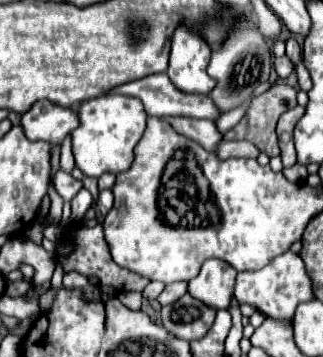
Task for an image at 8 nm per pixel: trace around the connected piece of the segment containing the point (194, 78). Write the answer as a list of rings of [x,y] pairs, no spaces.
[[[180,27],[172,37],[168,77],[176,89],[184,93],[208,95],[214,89],[214,79],[206,73],[210,63],[210,47],[196,33]]]

